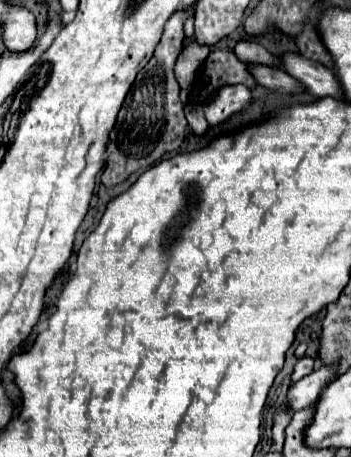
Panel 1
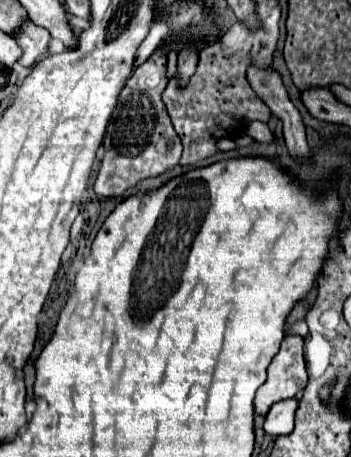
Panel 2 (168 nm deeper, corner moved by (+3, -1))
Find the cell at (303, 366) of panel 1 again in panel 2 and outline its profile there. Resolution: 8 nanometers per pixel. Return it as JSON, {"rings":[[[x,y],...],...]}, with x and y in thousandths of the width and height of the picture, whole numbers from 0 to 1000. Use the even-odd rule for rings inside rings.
{"rings":[[[815,735],[792,775],[781,779],[764,827],[752,845],[735,849],[724,893],[729,906],[758,906],[781,880],[809,871],[849,867],[877,836],[866,775],[860,775],[866,744],[855,735]]]}

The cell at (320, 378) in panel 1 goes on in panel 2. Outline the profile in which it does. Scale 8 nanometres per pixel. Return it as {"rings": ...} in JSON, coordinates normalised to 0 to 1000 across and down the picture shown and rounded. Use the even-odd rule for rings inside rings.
{"rings":[[[815,871],[815,880],[792,880],[758,906],[752,941],[769,954],[826,950],[838,937],[838,897],[849,888],[849,871]]]}

